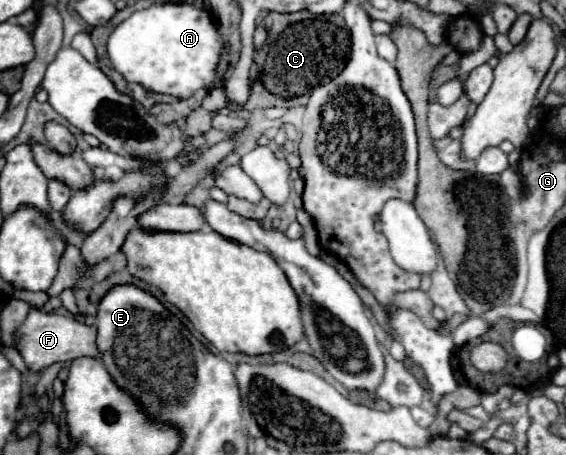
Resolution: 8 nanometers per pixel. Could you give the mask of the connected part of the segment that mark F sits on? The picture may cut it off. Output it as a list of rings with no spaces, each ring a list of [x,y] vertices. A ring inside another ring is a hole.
[[[32,309],[26,317],[26,321],[16,331],[16,349],[22,355],[24,363],[30,371],[42,371],[44,367],[56,363],[56,361],[72,361],[78,357],[98,357],[96,351],[96,329],[88,327],[82,321],[76,321],[72,317],[62,317],[54,313],[46,313],[40,309]]]

